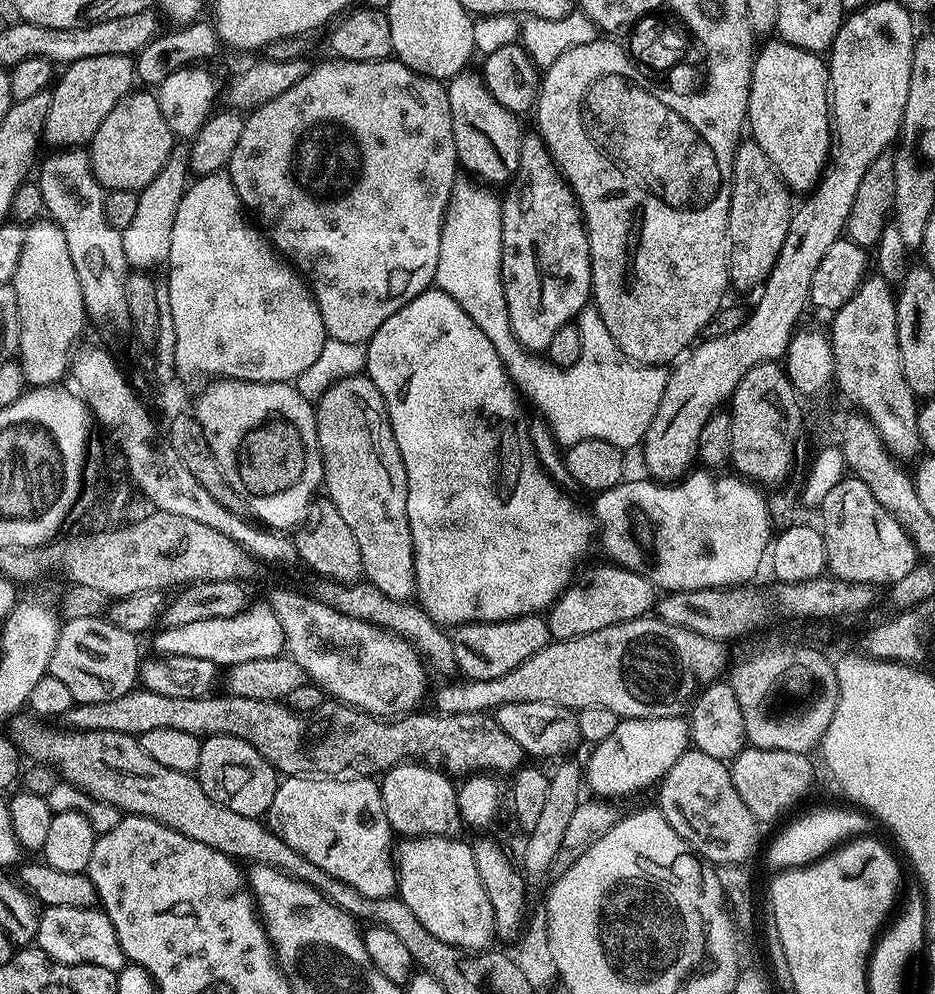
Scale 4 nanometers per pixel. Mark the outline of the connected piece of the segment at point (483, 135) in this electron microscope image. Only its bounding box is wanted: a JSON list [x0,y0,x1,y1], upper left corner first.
[447,70,521,185]

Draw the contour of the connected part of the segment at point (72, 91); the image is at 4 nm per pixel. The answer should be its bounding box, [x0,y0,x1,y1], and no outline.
[44,54,136,146]

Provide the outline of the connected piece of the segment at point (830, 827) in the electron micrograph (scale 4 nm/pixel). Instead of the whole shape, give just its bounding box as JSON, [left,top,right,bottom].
[766,806,876,871]

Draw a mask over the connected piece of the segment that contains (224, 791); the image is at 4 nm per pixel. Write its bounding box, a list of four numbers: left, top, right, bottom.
[194,737,278,818]

